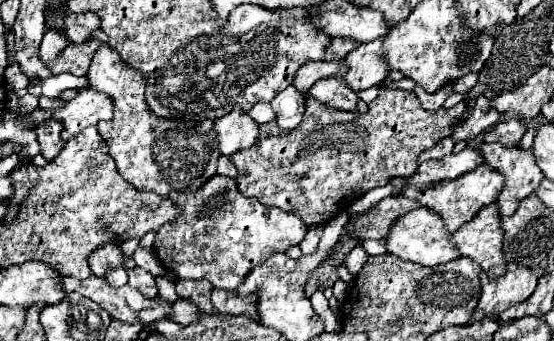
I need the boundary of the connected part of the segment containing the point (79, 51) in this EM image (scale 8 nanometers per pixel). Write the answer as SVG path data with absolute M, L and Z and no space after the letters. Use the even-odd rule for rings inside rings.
M101 29L94 33L94 38L85 43L85 45L77 45L77 43L69 43L63 51L61 57L57 57L53 63L49 63L49 69L53 75L59 73L73 73L75 77L83 77L87 75L87 69L91 65L93 55L97 53L97 49L101 45L107 45L107 35Z

